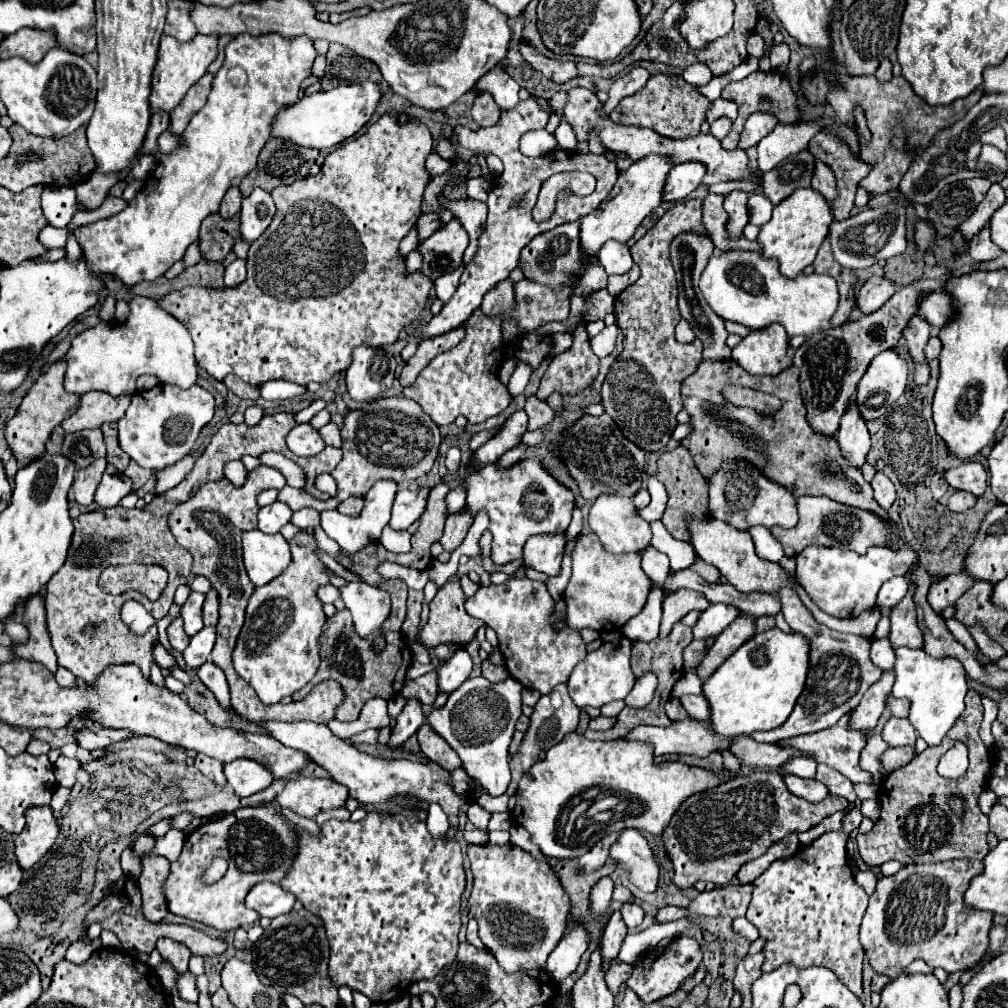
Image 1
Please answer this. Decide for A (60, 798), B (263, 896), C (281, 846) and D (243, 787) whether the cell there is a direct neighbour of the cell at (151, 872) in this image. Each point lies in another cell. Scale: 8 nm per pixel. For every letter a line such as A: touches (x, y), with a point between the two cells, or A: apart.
A: apart
B: apart
C: touches (163, 889)
D: apart

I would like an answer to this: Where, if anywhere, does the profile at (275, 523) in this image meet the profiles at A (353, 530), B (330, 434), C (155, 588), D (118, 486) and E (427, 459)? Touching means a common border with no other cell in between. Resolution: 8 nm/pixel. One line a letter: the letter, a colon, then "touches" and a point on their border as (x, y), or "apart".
A: apart
B: apart
C: apart
D: apart
E: touches (286, 503)

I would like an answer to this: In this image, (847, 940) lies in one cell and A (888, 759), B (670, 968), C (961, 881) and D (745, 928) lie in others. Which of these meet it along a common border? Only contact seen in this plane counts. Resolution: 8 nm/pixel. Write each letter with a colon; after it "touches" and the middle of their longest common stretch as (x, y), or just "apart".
A: apart
B: apart
C: touches (859, 927)
D: touches (753, 925)

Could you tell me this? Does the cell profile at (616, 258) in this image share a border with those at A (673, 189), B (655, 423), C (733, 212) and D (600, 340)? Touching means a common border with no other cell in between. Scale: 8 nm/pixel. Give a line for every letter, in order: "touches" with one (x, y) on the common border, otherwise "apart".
A: apart
B: touches (632, 256)
C: apart
D: apart

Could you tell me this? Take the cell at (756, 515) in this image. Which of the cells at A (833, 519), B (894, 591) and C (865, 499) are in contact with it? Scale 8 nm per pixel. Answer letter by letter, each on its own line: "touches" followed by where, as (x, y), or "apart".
A: touches (792, 526)
B: apart
C: touches (761, 474)

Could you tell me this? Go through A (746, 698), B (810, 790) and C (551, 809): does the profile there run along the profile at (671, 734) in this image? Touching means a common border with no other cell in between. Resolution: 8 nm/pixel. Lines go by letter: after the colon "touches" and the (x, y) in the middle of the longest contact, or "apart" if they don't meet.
A: touches (720, 736)
B: apart
C: touches (642, 741)

